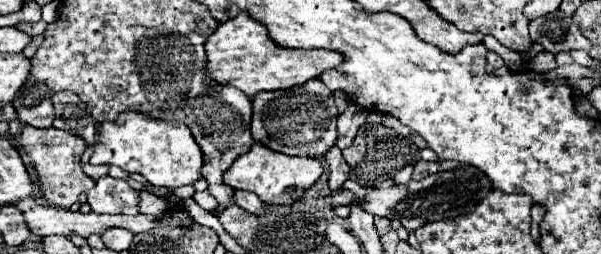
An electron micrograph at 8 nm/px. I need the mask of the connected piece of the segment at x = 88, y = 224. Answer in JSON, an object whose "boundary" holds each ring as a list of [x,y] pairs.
{"boundary":[[[32,197],[26,201],[20,201],[16,205],[24,217],[26,223],[30,227],[30,231],[38,237],[46,237],[46,235],[80,235],[80,237],[90,237],[92,233],[102,235],[104,229],[108,227],[124,227],[130,229],[132,233],[142,233],[142,231],[150,231],[154,227],[156,217],[150,215],[96,215],[96,213],[80,213],[80,211],[70,211],[70,209],[62,209],[62,207],[50,207],[50,205],[38,205]]]}

